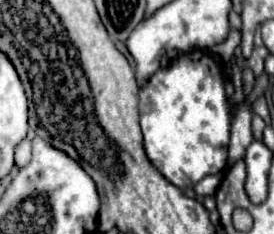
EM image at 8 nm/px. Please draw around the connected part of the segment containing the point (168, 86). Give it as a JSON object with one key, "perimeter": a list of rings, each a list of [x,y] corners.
{"perimeter":[[[194,51],[186,55],[184,63],[172,63],[158,69],[140,87],[140,125],[144,133],[144,149],[154,167],[176,187],[194,187],[202,177],[220,173],[228,159],[230,141],[230,111],[224,93],[222,65],[208,51]]]}

